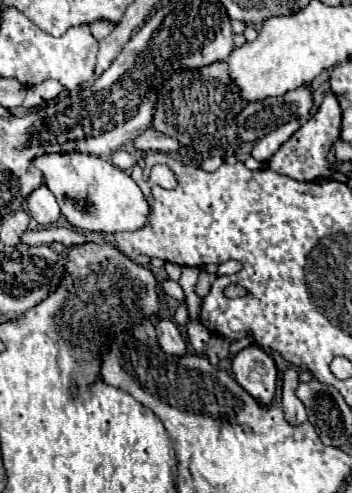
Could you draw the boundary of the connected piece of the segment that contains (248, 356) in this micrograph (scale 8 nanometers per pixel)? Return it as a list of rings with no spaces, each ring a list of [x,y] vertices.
[[[256,344],[240,350],[232,362],[232,372],[236,382],[244,386],[258,402],[270,404],[276,392],[278,370],[272,356]]]

